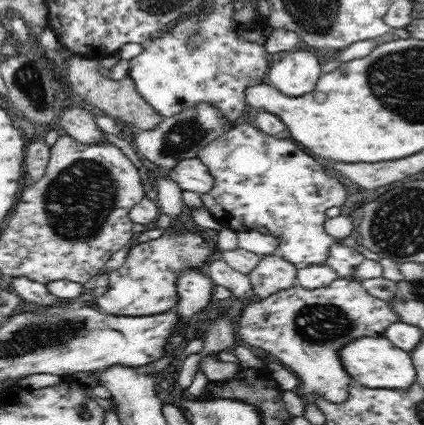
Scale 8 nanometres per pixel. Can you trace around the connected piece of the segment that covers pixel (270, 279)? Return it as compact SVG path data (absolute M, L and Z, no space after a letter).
M277 254L265 256L248 276L259 300L296 286L297 269Z

